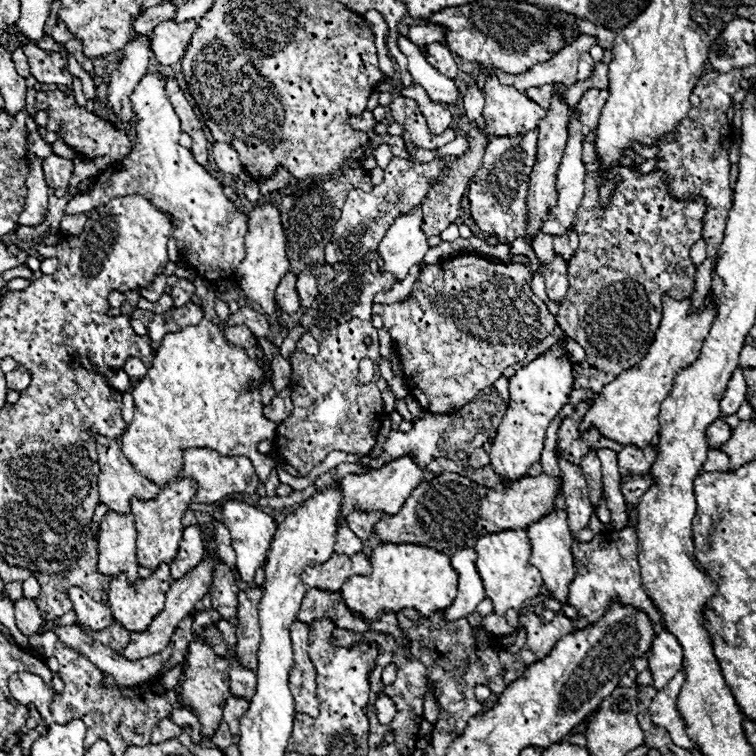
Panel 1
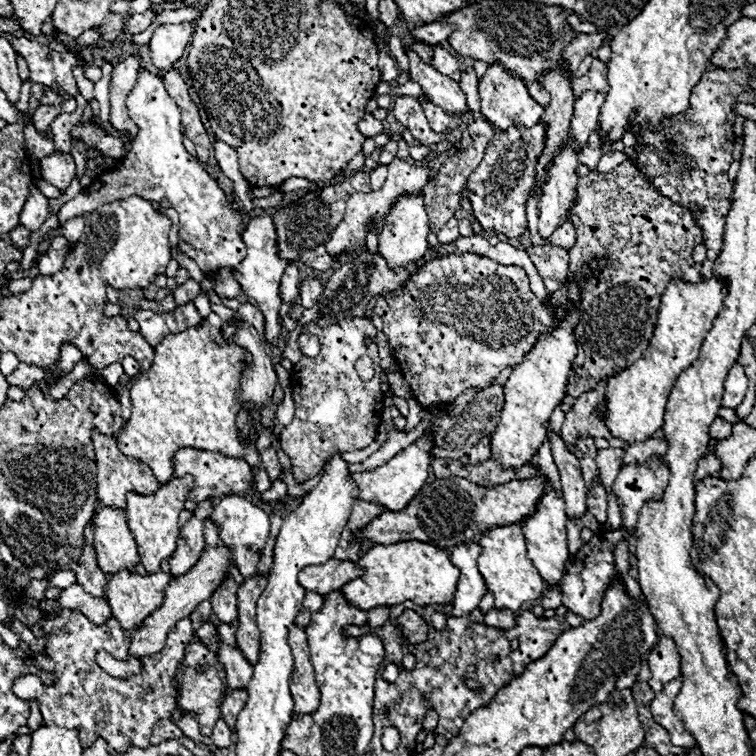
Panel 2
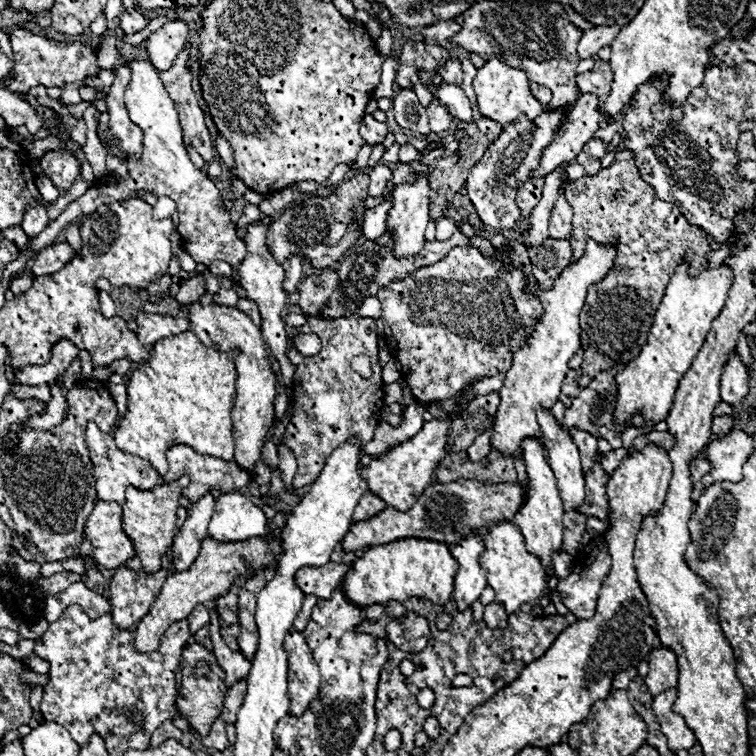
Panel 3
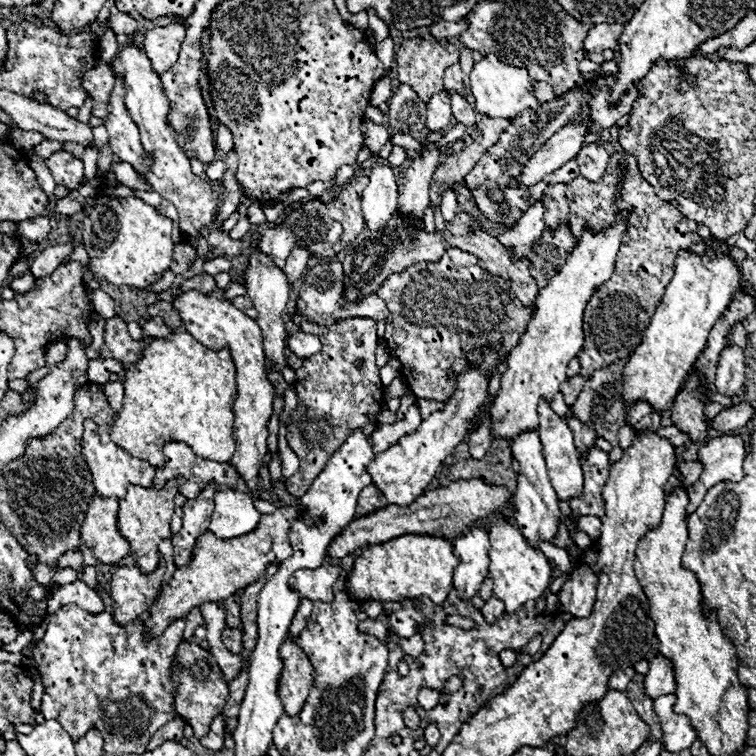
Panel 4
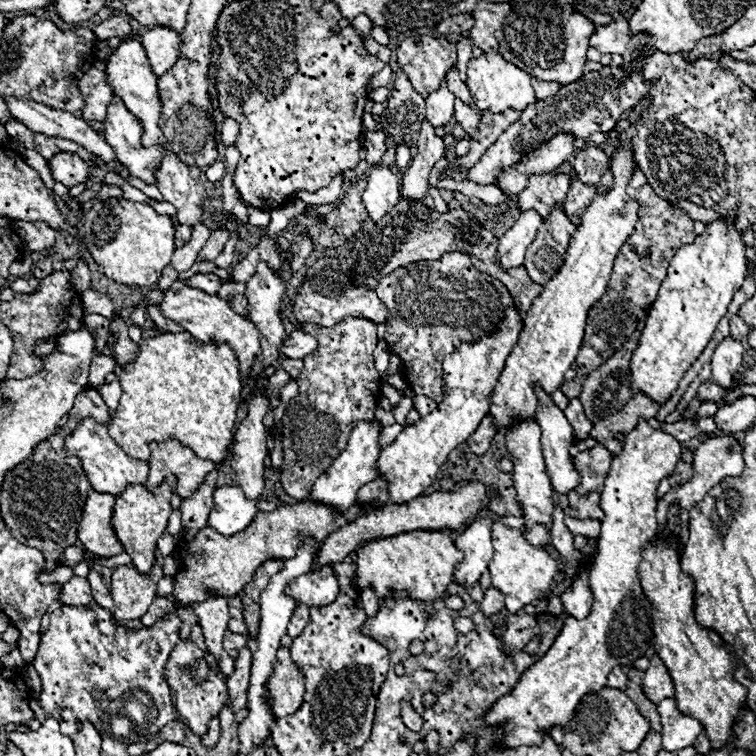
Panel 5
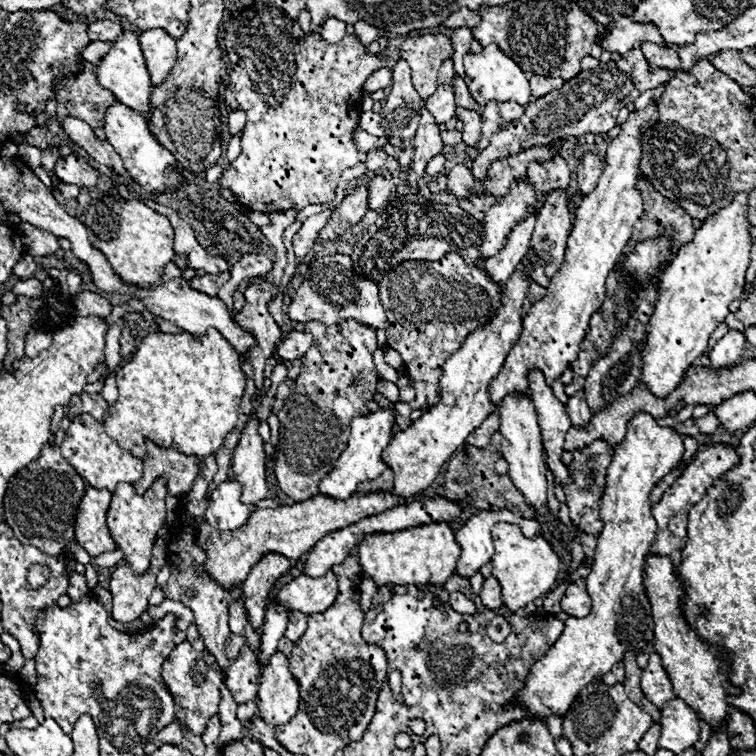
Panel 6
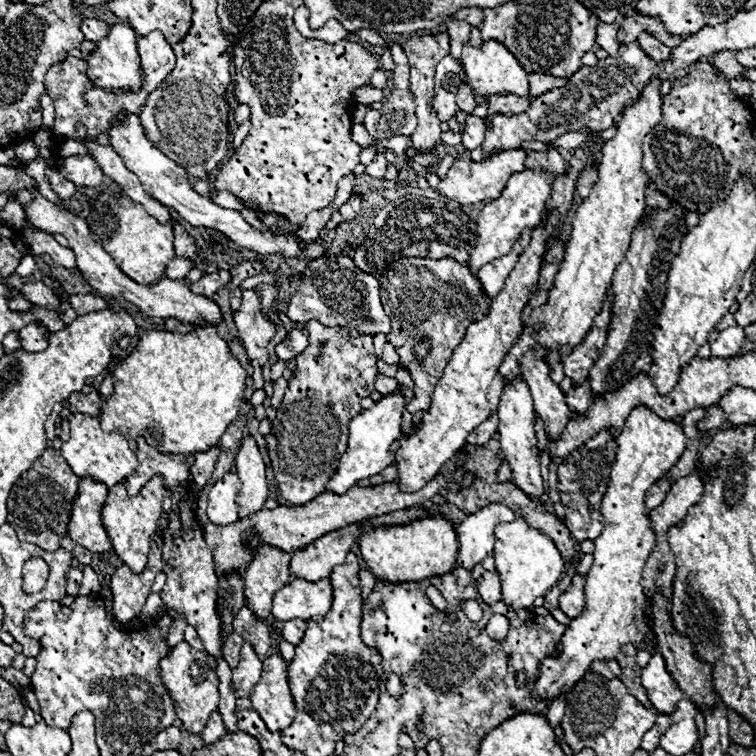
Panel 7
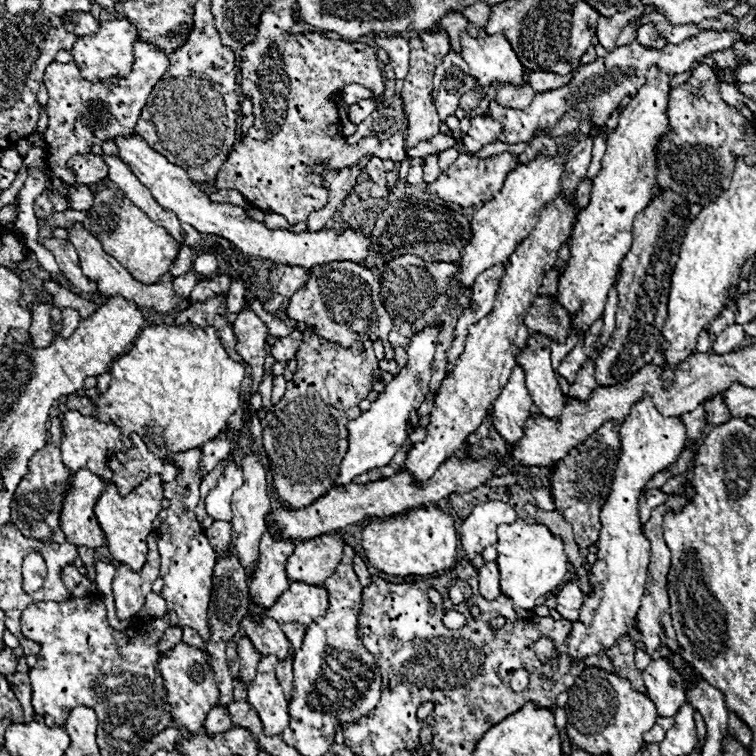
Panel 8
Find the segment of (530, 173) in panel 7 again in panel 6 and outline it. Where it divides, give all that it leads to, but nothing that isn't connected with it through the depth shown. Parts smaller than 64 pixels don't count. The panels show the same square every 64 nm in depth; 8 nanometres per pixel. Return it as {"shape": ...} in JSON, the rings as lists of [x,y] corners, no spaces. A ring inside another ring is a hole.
{"shape":[[[528,180],[514,184],[510,188],[510,194],[506,194],[502,200],[498,200],[490,212],[484,218],[484,242],[482,242],[482,254],[486,258],[494,256],[504,240],[508,238],[508,234],[512,232],[512,228],[532,210],[528,208],[530,204],[536,202],[536,194],[532,190],[532,186],[528,184]]]}

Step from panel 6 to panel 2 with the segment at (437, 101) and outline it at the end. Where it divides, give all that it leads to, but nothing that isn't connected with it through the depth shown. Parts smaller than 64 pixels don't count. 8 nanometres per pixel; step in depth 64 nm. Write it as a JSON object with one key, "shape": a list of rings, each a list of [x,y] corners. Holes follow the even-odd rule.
{"shape":[[[422,102],[422,108],[424,108],[424,114],[430,122],[430,128],[434,132],[446,132],[450,122],[452,122],[452,116],[446,114],[446,110],[442,110],[440,106],[432,104],[432,102]]]}

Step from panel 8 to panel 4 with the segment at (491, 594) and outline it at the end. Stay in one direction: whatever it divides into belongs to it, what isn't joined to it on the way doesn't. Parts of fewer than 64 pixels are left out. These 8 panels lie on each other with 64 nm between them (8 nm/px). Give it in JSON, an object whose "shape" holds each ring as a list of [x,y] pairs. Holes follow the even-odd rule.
{"shape":[[[492,596],[492,598],[484,604],[484,608],[482,608],[482,616],[484,616],[486,622],[490,622],[490,624],[494,624],[504,612],[506,612],[506,610],[504,610],[504,604],[502,604],[496,596]]]}

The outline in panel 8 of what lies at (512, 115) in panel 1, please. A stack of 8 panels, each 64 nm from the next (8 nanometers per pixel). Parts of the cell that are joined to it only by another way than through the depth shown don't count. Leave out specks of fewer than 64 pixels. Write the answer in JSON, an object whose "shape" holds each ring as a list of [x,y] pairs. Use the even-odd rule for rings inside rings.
{"shape":[[[480,30],[480,38],[472,38],[464,32],[460,54],[470,66],[470,74],[474,74],[478,86],[492,86],[494,82],[514,86],[526,84],[524,66],[504,36],[488,36]]]}

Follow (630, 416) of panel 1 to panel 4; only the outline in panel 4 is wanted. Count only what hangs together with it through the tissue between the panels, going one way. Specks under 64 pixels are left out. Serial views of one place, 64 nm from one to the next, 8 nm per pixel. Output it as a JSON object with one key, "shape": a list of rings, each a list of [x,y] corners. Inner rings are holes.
{"shape":[[[706,242],[704,256],[682,250],[674,260],[674,276],[664,288],[664,296],[644,330],[642,344],[632,352],[626,370],[622,372],[626,406],[644,400],[660,414],[672,406],[684,378],[692,370],[698,354],[704,350],[712,326],[730,304],[732,292],[740,286],[740,268],[736,260],[722,256],[724,250],[724,246],[714,250]]]}

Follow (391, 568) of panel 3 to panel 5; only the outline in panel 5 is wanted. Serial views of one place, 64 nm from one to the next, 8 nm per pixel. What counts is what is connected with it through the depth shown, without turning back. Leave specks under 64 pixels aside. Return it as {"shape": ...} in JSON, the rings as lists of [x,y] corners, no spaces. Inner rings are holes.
{"shape":[[[414,530],[406,534],[398,534],[392,538],[378,538],[362,546],[356,554],[358,574],[354,584],[362,592],[364,588],[372,588],[378,598],[388,598],[396,592],[408,592],[410,598],[416,600],[440,600],[444,598],[456,564],[462,560],[462,552],[454,546],[454,540],[446,530]]]}

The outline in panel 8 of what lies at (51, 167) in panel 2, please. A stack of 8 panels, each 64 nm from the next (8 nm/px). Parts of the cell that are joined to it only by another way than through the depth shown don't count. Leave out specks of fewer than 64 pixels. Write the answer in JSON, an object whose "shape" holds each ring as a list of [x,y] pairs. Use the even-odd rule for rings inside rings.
{"shape":[[[74,154],[68,162],[70,172],[74,174],[78,184],[90,186],[90,184],[98,184],[106,178],[108,168],[102,160],[102,156],[96,154]]]}

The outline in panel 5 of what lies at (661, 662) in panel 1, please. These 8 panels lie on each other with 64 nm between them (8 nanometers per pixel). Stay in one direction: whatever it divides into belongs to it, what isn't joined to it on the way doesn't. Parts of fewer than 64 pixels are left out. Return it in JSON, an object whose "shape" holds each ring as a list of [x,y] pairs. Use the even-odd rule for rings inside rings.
{"shape":[[[660,656],[650,658],[650,666],[644,672],[644,680],[642,680],[642,690],[646,698],[650,698],[654,704],[658,704],[662,698],[674,696],[674,682]]]}

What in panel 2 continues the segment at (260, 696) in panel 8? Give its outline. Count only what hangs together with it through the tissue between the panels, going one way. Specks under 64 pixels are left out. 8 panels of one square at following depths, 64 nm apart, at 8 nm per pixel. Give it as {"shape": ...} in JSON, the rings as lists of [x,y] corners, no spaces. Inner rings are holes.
{"shape":[[[290,626],[288,644],[292,646],[294,669],[290,676],[290,694],[294,698],[296,714],[312,714],[320,704],[320,690],[314,680],[314,666],[310,662],[306,630],[302,626]]]}

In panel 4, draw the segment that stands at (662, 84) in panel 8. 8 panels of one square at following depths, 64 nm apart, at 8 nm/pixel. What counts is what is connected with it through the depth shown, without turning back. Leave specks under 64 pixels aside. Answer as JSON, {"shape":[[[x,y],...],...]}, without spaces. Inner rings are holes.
{"shape":[[[624,222],[608,226],[600,234],[584,230],[580,242],[570,252],[558,276],[554,276],[546,288],[540,288],[540,294],[534,300],[536,314],[530,320],[520,344],[508,356],[508,370],[502,374],[500,392],[496,394],[494,406],[490,410],[494,438],[512,442],[522,432],[538,430],[538,400],[546,398],[546,402],[552,402],[558,386],[566,380],[568,362],[578,356],[584,342],[584,306],[588,304],[590,294],[594,294],[594,290],[612,276],[624,230]]]}

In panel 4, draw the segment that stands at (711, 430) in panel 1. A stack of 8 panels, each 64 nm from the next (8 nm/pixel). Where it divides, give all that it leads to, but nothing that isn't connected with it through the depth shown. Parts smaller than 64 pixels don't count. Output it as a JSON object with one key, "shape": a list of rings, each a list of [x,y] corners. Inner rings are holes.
{"shape":[[[742,402],[738,406],[722,410],[718,416],[714,416],[712,418],[712,428],[722,432],[722,434],[730,434],[736,428],[746,426],[746,422],[752,418],[752,414],[754,414],[754,408],[750,404],[746,404],[746,402]]]}

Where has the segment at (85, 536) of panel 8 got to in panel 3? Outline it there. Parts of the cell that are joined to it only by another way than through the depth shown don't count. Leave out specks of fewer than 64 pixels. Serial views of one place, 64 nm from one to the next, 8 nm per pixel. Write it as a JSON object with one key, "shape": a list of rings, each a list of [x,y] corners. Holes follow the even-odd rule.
{"shape":[[[102,502],[94,506],[86,520],[84,536],[92,542],[92,556],[96,564],[116,570],[136,556],[132,540],[122,528],[122,506],[116,502]]]}

